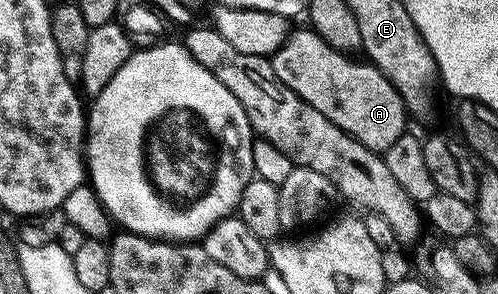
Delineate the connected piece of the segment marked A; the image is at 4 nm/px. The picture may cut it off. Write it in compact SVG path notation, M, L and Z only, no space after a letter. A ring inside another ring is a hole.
M305 28L298 32L297 29L290 31L285 44L273 53L271 63L275 74L286 86L295 90L303 102L315 106L323 118L335 122L339 130L373 152L384 154L407 132L407 109L399 90L373 63L364 59L352 60L348 51L332 48L318 32Z

